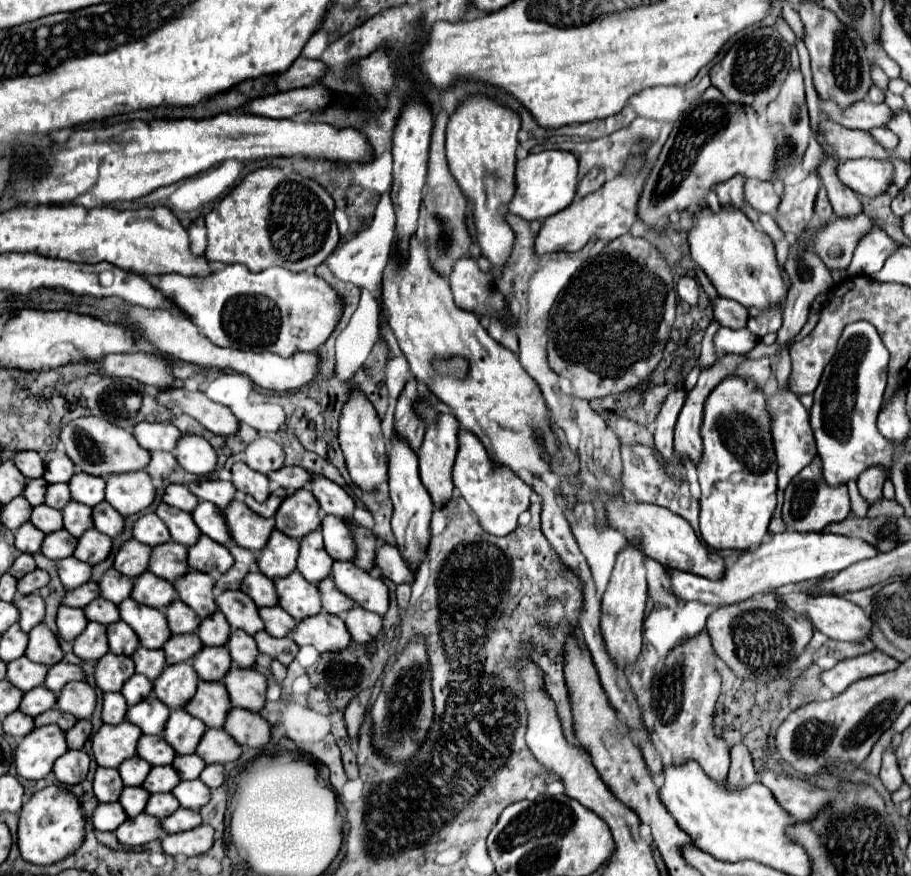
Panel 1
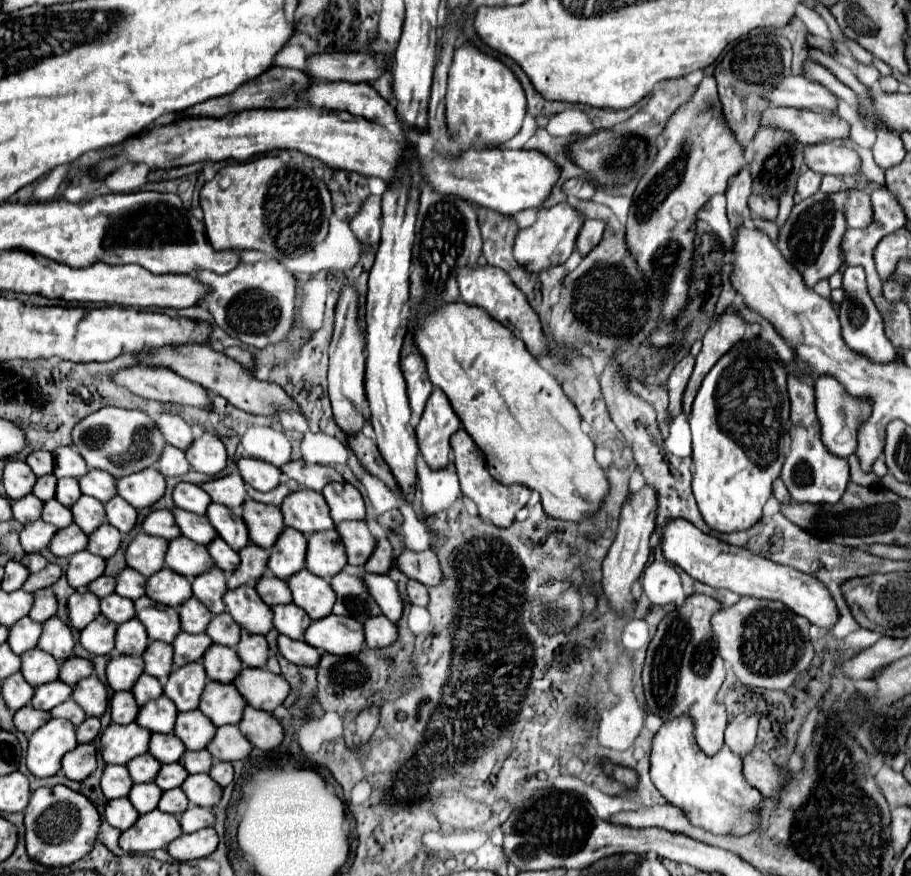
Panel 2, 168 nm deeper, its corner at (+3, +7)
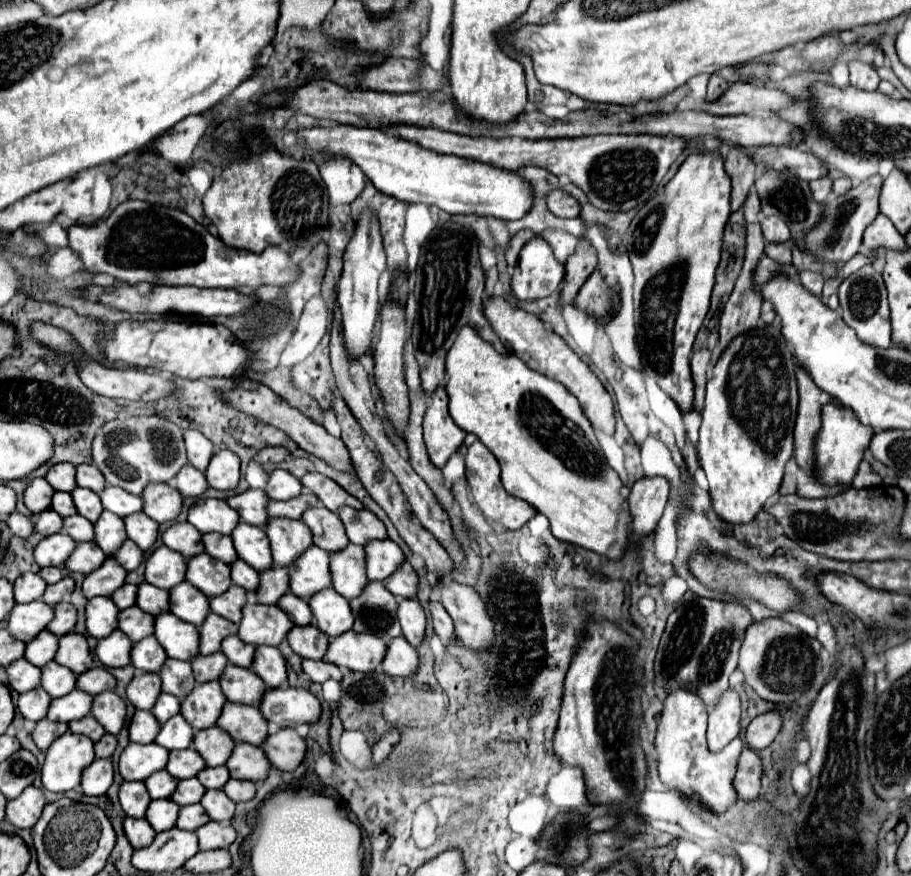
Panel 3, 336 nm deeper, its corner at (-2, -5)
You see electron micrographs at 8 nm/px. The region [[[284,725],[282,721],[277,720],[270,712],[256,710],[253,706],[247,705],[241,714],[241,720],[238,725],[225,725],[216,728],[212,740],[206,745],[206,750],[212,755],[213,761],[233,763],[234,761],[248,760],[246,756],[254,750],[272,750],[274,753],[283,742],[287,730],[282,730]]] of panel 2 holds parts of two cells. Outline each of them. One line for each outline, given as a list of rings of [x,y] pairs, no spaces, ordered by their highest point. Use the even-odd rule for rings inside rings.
[[[247,705],[241,714],[238,729],[254,750],[272,750],[274,753],[283,742],[287,730],[282,730],[282,721],[277,720],[270,712],[256,710],[253,706]]]
[[[225,725],[216,728],[212,740],[206,745],[206,750],[212,755],[213,761],[233,763],[248,760],[246,756],[254,748],[247,738],[240,733],[237,725]]]

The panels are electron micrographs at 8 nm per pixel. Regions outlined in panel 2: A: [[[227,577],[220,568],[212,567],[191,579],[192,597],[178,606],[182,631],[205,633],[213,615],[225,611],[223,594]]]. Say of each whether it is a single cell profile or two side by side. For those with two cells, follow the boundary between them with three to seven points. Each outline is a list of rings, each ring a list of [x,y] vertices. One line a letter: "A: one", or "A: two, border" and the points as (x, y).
A: two, border (192, 597), (195, 597), (212, 615)

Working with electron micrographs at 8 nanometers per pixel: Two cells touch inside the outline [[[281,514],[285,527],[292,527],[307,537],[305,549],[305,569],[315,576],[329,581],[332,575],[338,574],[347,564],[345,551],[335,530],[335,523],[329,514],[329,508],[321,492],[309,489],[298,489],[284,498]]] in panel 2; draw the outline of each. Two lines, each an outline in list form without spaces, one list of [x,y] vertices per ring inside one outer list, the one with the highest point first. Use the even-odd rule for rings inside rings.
[[[298,489],[284,498],[281,514],[285,527],[292,527],[309,537],[314,532],[335,529],[329,508],[321,492]]]
[[[335,529],[314,532],[307,537],[305,569],[329,581],[347,564],[345,551]]]

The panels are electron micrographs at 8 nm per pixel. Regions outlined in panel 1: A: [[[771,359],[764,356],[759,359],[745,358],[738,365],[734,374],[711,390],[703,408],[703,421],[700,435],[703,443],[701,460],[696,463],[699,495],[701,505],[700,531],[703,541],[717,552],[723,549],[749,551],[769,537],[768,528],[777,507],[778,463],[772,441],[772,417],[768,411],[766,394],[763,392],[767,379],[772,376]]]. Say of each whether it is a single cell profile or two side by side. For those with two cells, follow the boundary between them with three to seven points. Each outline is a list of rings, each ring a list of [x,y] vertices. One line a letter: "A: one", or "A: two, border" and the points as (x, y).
A: two, border (734, 374), (738, 373), (749, 377), (762, 390)

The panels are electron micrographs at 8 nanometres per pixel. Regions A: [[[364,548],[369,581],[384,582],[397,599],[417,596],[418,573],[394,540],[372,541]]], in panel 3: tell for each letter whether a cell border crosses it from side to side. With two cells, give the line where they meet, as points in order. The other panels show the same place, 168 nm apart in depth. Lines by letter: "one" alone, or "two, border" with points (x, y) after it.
A: two, border (407, 560), (395, 571), (383, 581)

